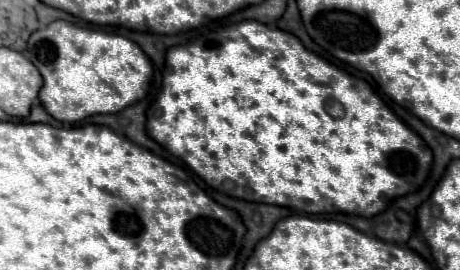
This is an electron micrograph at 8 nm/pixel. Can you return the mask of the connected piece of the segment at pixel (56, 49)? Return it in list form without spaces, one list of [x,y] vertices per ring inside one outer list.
[[[54,21],[28,39],[28,59],[44,77],[40,101],[62,123],[78,123],[96,113],[118,113],[146,97],[152,65],[132,39],[100,29],[82,29],[68,21]]]

